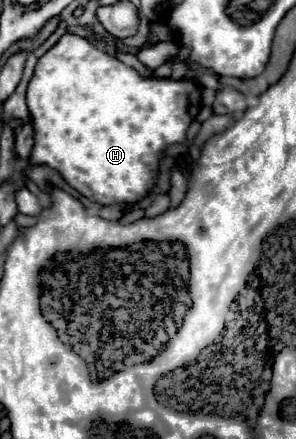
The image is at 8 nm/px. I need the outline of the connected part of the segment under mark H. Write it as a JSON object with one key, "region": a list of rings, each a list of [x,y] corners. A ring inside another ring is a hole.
{"region":[[[64,35],[36,65],[34,77],[28,85],[26,91],[26,101],[28,101],[28,109],[30,109],[30,117],[34,121],[34,147],[32,147],[32,163],[46,163],[54,169],[58,169],[62,173],[62,177],[68,181],[70,187],[74,187],[78,193],[84,193],[84,197],[94,199],[100,205],[114,205],[114,203],[134,203],[138,199],[142,199],[154,185],[154,175],[158,169],[158,159],[162,157],[162,149],[174,143],[180,143],[186,139],[186,129],[192,123],[196,109],[200,107],[200,87],[194,81],[172,81],[172,79],[142,79],[132,67],[126,67],[124,63],[120,63],[118,59],[98,51],[92,43],[88,43],[84,37],[78,35]]]}

